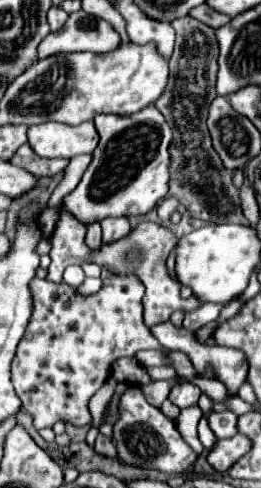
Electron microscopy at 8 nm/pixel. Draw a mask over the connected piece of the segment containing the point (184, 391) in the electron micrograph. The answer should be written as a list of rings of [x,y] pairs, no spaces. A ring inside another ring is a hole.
[[[185,382],[185,384],[175,386],[175,388],[171,390],[171,394],[169,394],[169,400],[171,400],[173,404],[177,404],[179,408],[195,406],[195,404],[199,402],[199,398],[201,398],[201,390],[199,390],[195,384],[191,384],[191,382]]]

